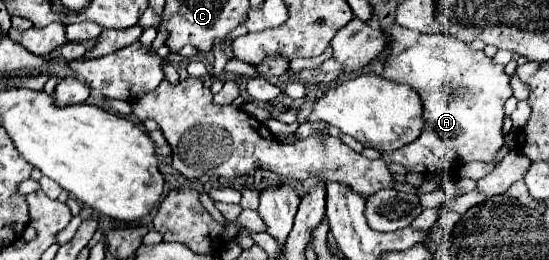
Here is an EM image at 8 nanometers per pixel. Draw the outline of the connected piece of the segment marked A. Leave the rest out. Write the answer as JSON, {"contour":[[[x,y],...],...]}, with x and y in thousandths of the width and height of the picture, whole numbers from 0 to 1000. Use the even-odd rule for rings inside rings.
{"contour":[[[765,131],[761,162],[747,185],[740,185],[725,215],[707,215],[703,238],[696,246],[692,292],[703,308],[714,308],[721,323],[740,323],[765,354],[761,369],[769,377],[769,415],[772,415],[772,500],[769,515],[743,562],[721,585],[699,585],[696,608],[703,631],[732,631],[747,662],[765,662],[772,654],[780,669],[791,662],[816,665],[834,638],[845,638],[852,623],[893,623],[907,569],[918,554],[918,515],[914,515],[914,446],[918,446],[918,392],[933,369],[929,338],[929,292],[918,277],[918,254],[900,246],[882,200],[860,192],[852,169],[831,154],[823,131]],[[809,323],[820,331],[838,331],[842,362],[838,377],[816,377],[809,354]]]}

